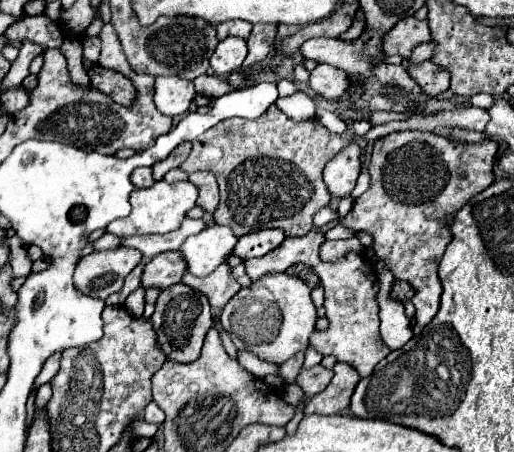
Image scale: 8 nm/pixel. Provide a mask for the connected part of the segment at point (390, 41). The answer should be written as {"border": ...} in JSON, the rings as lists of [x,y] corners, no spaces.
{"border":[[[416,17],[400,19],[384,37],[382,37],[382,51],[386,55],[400,55],[408,59],[412,49],[420,43],[430,41],[428,21],[418,21]]]}

